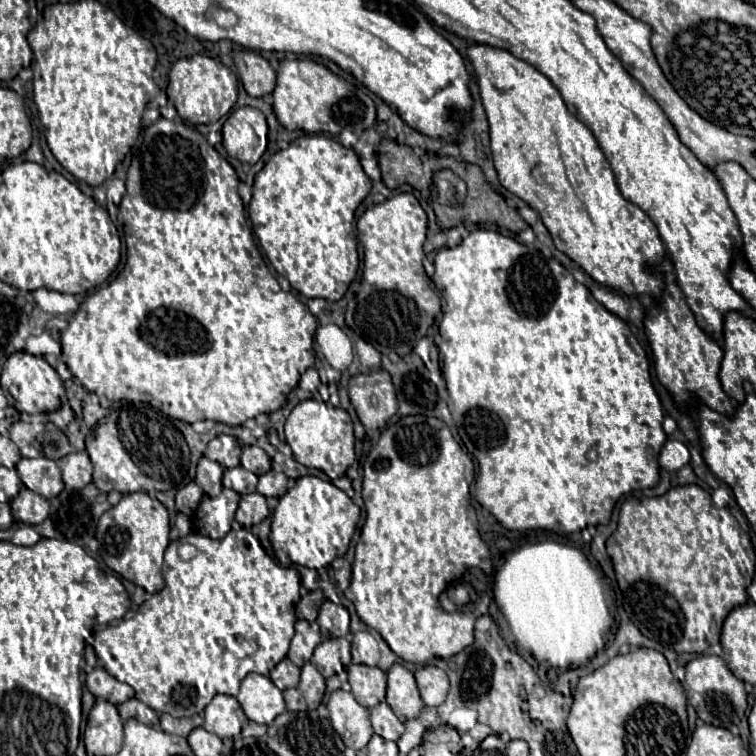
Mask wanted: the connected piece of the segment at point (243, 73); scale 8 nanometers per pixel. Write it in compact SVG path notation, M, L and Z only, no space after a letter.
M249 49L233 51L233 59L239 71L241 83L251 97L261 97L273 91L275 71L267 63L267 59L263 59L259 53L249 51Z

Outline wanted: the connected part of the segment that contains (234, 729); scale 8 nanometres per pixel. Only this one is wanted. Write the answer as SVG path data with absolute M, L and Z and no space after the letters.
M215 695L213 701L203 711L203 727L215 735L235 737L241 733L245 723L245 713L239 701L231 695Z

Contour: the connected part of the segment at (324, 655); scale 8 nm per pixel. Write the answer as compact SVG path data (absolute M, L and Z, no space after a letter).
M332 637L317 645L311 663L323 677L340 674L351 663L351 643L345 637Z

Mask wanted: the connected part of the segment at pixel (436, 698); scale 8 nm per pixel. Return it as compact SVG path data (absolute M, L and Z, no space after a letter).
M425 665L415 671L417 687L425 705L441 705L449 691L447 673L435 665Z

